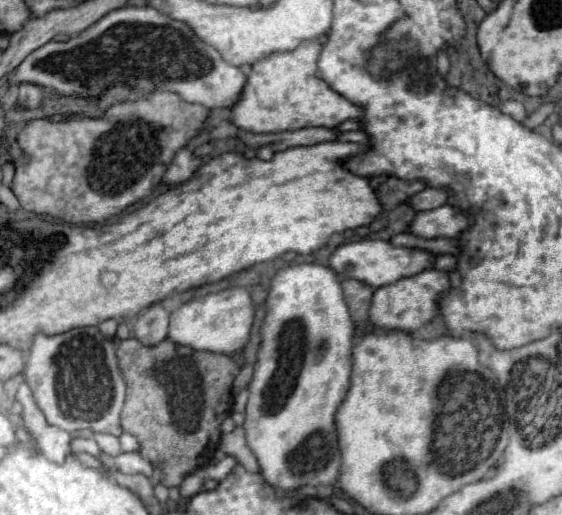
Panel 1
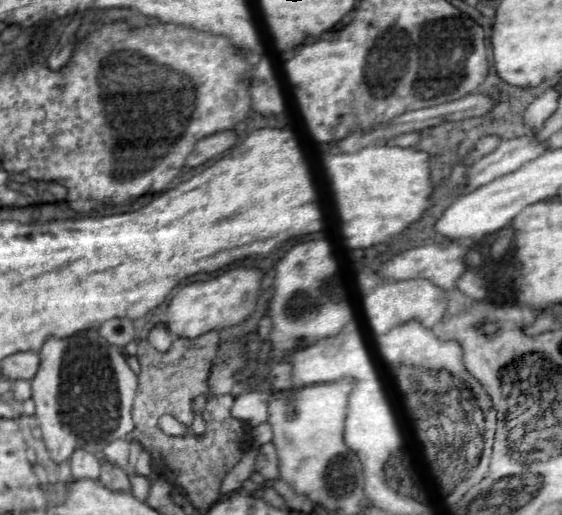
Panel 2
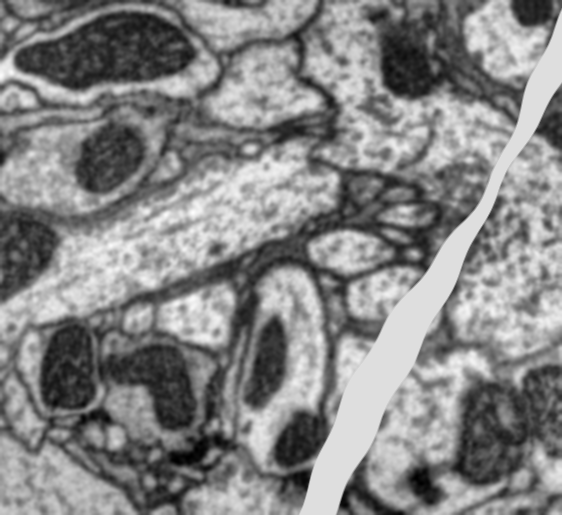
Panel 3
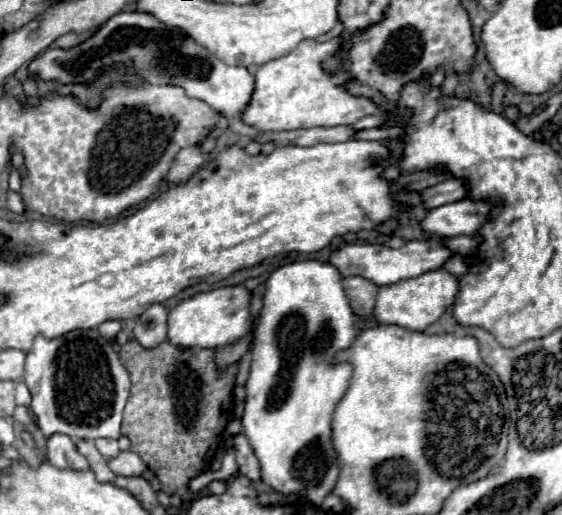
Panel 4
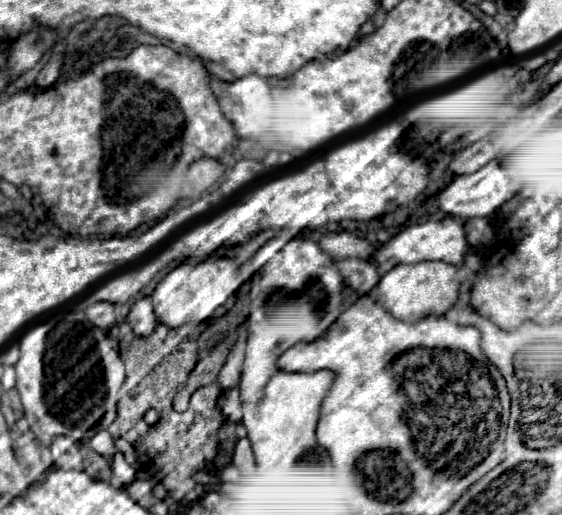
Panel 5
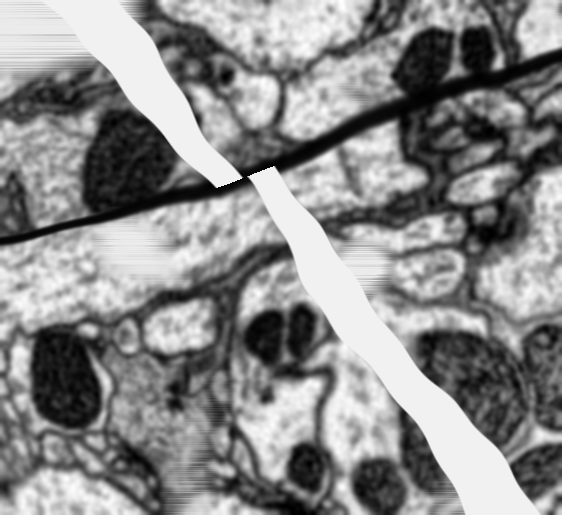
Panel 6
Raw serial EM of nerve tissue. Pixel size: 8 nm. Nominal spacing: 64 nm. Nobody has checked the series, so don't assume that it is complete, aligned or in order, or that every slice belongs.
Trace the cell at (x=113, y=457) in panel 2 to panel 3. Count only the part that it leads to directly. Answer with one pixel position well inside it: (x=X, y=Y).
(x=92, y=427)

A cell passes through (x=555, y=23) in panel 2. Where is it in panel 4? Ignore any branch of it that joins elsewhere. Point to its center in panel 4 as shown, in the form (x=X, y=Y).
(x=535, y=36)

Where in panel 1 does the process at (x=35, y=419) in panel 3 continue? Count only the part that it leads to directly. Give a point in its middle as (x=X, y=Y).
(x=54, y=444)

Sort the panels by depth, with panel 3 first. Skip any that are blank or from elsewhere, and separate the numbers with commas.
3, 1, 4, 6, 5, 2

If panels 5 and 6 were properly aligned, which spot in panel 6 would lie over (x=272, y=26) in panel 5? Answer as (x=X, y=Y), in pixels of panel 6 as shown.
(x=290, y=20)

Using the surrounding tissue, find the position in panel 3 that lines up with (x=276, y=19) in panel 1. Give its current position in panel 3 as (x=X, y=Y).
(x=261, y=12)

